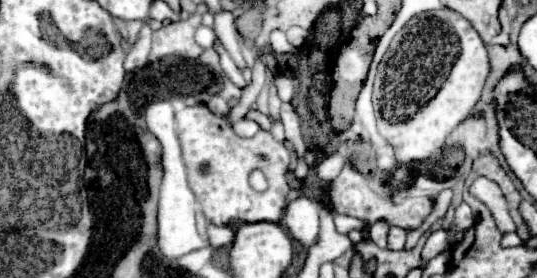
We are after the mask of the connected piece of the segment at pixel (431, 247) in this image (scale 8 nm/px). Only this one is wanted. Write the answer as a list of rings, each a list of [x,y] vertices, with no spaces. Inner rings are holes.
[[[439,228],[439,230],[431,232],[431,236],[427,238],[421,256],[423,256],[423,258],[435,258],[435,256],[439,256],[445,248],[447,248],[447,230]]]

